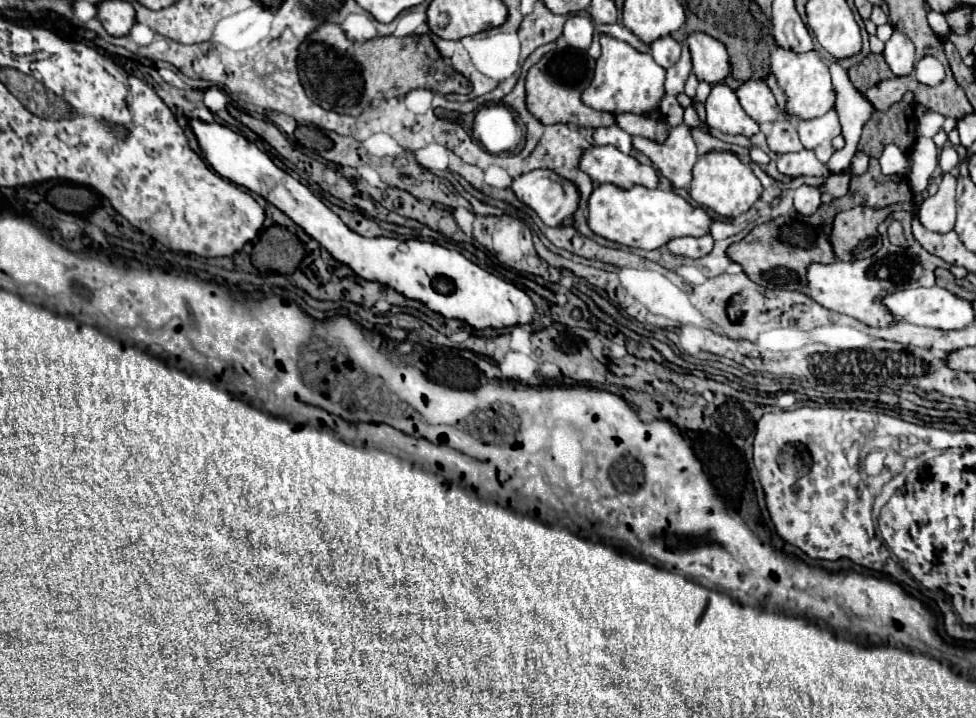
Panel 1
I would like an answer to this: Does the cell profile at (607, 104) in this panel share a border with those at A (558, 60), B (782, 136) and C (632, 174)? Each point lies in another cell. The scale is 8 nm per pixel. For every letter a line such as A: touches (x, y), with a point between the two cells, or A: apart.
A: touches (587, 87)
B: apart
C: apart

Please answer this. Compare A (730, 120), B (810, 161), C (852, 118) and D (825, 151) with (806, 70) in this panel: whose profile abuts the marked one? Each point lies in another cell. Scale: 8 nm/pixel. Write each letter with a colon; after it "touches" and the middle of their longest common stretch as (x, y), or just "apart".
A: apart
B: apart
C: touches (832, 85)
D: touches (815, 117)

